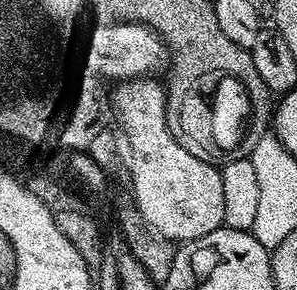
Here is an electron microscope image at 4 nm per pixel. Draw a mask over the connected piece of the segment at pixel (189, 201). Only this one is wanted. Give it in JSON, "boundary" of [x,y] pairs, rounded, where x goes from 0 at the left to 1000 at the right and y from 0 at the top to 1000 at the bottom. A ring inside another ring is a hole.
{"boundary":[[[519,266],[431,272],[401,283],[377,314],[394,421],[441,486],[431,617],[451,655],[444,700],[508,800],[576,831],[650,831],[751,779],[754,624],[724,566],[646,541],[579,472],[559,400],[562,303],[532,279]]]}

